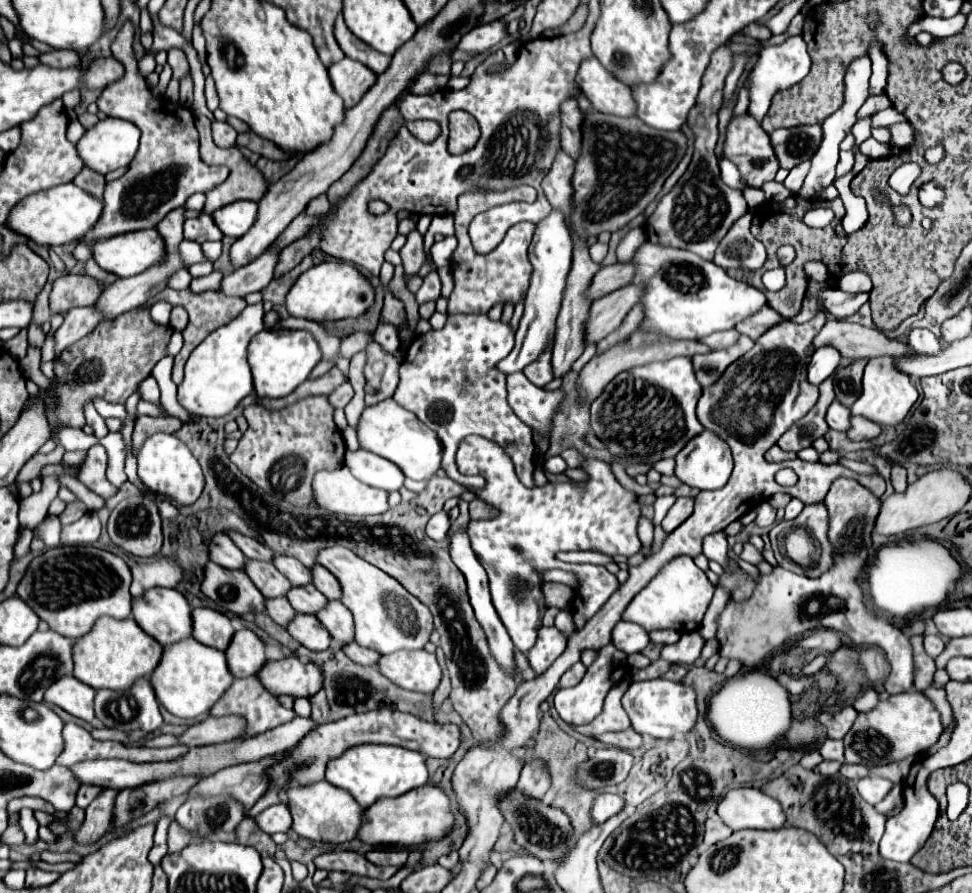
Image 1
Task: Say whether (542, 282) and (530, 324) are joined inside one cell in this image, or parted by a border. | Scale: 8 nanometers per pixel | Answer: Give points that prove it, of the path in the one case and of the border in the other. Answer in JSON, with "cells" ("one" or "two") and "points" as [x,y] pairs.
{"cells":"one","points":[[537,326]]}

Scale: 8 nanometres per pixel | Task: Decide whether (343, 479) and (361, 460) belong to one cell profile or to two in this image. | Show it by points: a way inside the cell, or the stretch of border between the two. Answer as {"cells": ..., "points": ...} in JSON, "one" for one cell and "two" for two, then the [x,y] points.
{"cells":"two","points":[[344,465],[351,469],[353,476],[357,480],[363,481],[373,488],[386,490],[389,493]]}

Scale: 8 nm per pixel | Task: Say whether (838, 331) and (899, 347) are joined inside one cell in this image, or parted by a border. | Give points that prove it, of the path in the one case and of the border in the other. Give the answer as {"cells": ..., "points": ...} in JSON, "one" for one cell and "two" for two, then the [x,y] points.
{"cells":"one","points":[[847,343]]}

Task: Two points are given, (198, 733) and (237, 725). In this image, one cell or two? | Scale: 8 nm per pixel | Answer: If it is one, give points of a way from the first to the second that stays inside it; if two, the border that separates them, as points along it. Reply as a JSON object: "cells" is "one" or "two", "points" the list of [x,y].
{"cells":"one","points":[[218,733]]}

